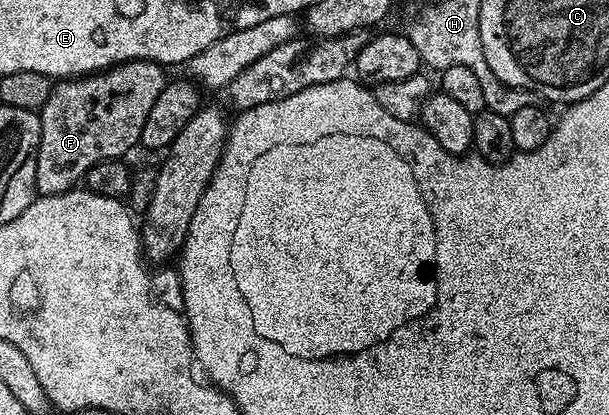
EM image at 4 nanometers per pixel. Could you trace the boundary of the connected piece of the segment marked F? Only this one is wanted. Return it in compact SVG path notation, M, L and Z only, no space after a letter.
M131 60L125 64L115 64L104 72L94 72L90 76L64 78L53 87L50 98L46 98L40 114L40 149L36 151L36 191L41 196L53 196L71 192L83 181L84 175L94 165L104 160L118 160L127 157L127 152L140 143L142 126L158 94L162 94L166 77L165 69L149 60Z

